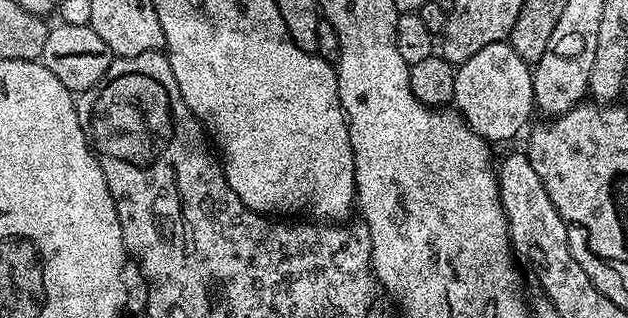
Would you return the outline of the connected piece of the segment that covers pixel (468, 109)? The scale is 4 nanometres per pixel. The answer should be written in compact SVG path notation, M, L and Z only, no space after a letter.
M506 41L494 42L481 48L476 55L456 67L454 78L454 107L459 111L467 125L474 128L487 141L498 144L515 137L528 122L531 112L535 110L533 96L532 69L530 65L517 56L517 52Z

